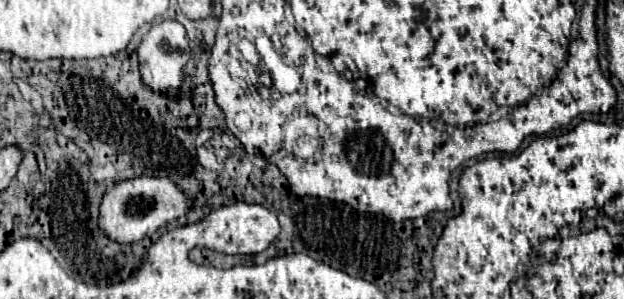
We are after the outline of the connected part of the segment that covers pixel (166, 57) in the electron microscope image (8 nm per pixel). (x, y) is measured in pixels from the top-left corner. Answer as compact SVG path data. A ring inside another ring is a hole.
M162 20L158 24L152 24L150 32L144 36L140 48L138 48L138 60L140 60L140 72L146 86L150 86L156 92L172 92L178 90L182 84L182 68L190 58L188 48L188 36L180 22L176 20Z

